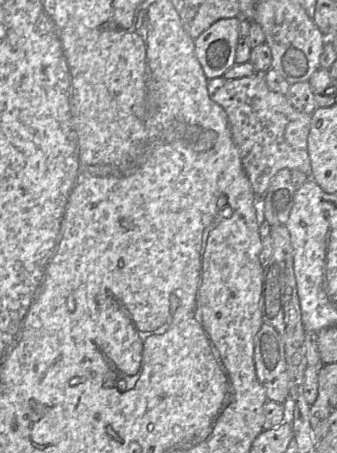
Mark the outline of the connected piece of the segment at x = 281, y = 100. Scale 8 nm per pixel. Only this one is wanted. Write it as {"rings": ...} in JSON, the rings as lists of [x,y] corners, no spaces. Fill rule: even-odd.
{"rings":[[[262,74],[233,80],[224,77],[209,79],[207,88],[210,99],[220,105],[228,116],[232,138],[239,151],[243,169],[258,198],[262,198],[272,178],[282,169],[299,170],[311,177],[311,164],[307,150],[311,115],[297,111],[285,95],[270,90]]]}

